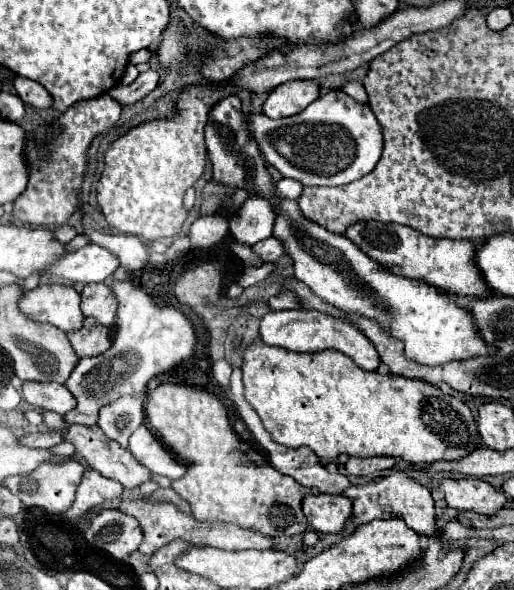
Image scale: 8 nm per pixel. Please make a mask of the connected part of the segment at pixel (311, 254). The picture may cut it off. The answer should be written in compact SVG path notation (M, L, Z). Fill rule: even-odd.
M282 199L276 207L274 239L284 243L284 253L294 261L296 279L304 281L320 299L346 313L360 313L376 319L390 333L404 341L406 357L424 365L438 365L454 359L494 353L474 331L472 317L450 299L440 297L436 287L394 275L364 255L344 235L336 235L304 219L296 201Z

